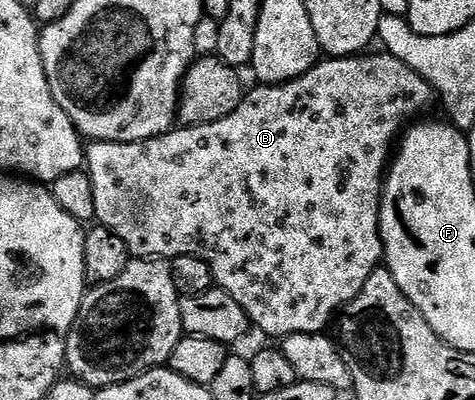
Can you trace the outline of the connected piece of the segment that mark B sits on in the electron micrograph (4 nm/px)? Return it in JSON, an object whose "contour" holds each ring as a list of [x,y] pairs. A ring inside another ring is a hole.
{"contour":[[[378,52],[323,59],[305,75],[283,85],[260,84],[255,87],[259,89],[252,93],[250,90],[244,96],[233,115],[217,119],[217,123],[175,127],[169,133],[130,145],[121,145],[118,141],[91,141],[85,149],[85,172],[93,183],[95,221],[113,231],[113,235],[118,235],[125,247],[129,247],[132,258],[196,257],[209,263],[215,285],[233,295],[233,299],[237,299],[237,303],[251,320],[252,326],[256,330],[260,329],[267,337],[282,339],[298,333],[324,332],[343,306],[359,294],[361,287],[365,287],[365,279],[369,279],[369,275],[380,268],[383,261],[383,240],[379,234],[379,200],[383,198],[383,183],[393,157],[393,146],[408,122],[415,119],[410,117],[429,108],[431,97],[433,101],[432,87],[425,78],[401,63],[401,59],[397,59],[392,53]]]}

